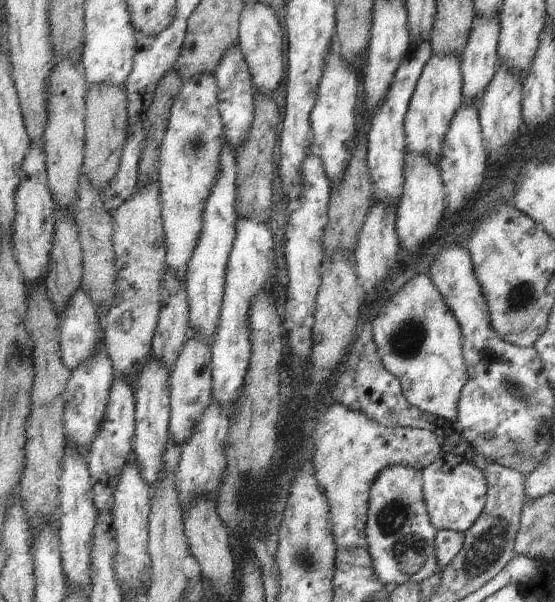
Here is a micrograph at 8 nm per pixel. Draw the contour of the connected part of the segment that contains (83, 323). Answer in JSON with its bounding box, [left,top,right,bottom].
[60,289,105,372]

